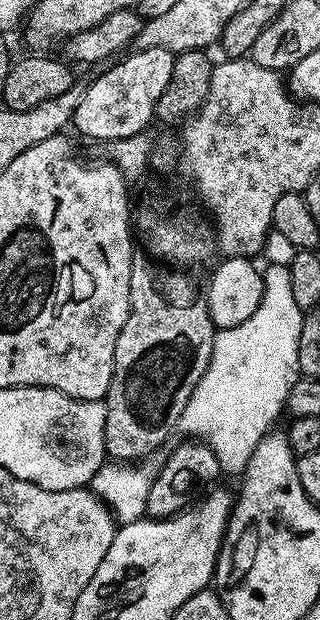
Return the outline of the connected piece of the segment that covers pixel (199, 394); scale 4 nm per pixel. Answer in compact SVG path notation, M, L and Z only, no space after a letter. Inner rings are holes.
M266 264L263 269L263 287L263 299L259 307L255 307L255 315L251 315L251 319L243 319L239 327L216 330L210 363L203 371L189 402L183 407L181 418L177 420L177 429L185 432L186 438L203 441L211 447L211 451L215 451L215 459L219 461L219 467L225 475L244 474L255 447L266 440L264 437L268 435L269 428L276 423L281 409L283 413L286 408L291 387L295 387L301 377L299 331L303 311L299 303L295 303L295 295L291 291L288 265Z

